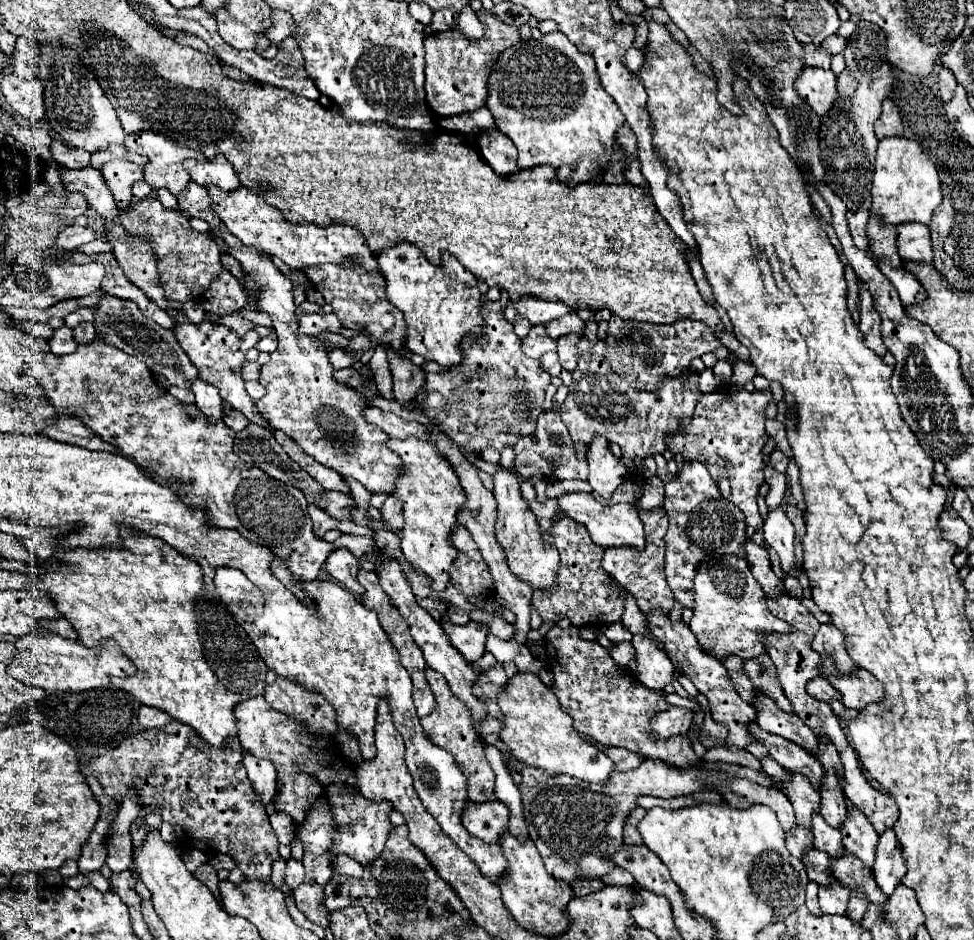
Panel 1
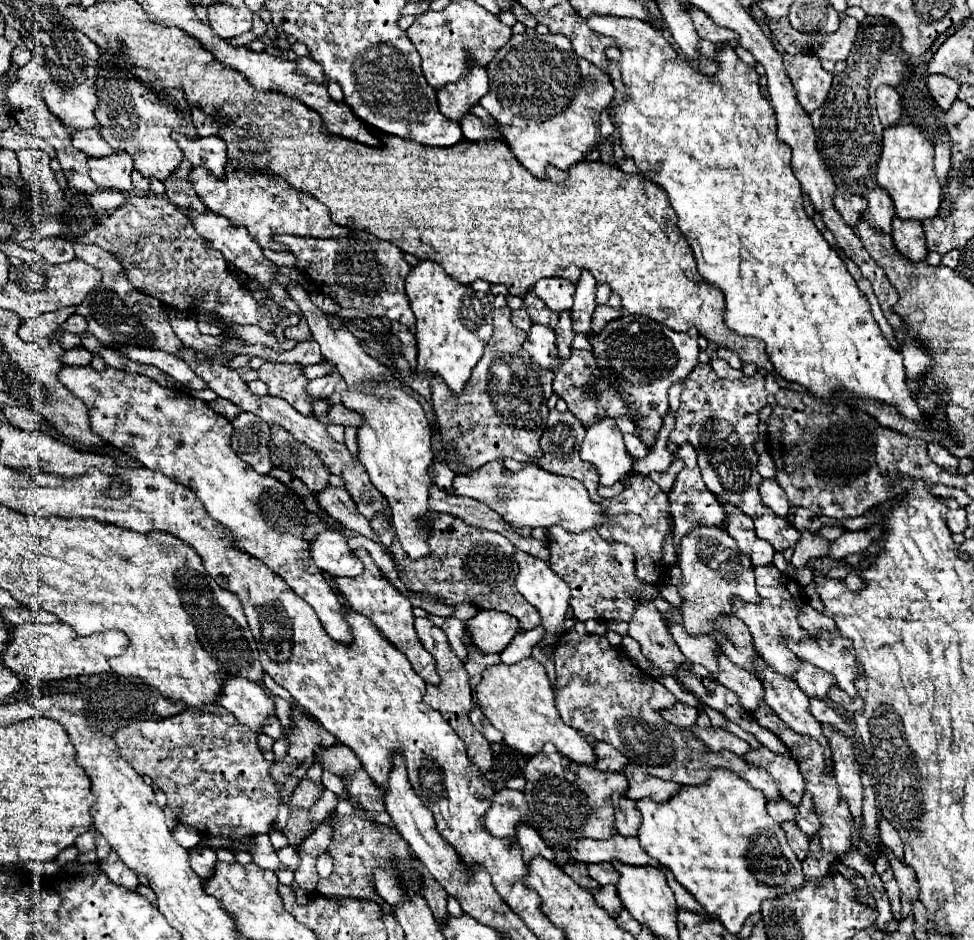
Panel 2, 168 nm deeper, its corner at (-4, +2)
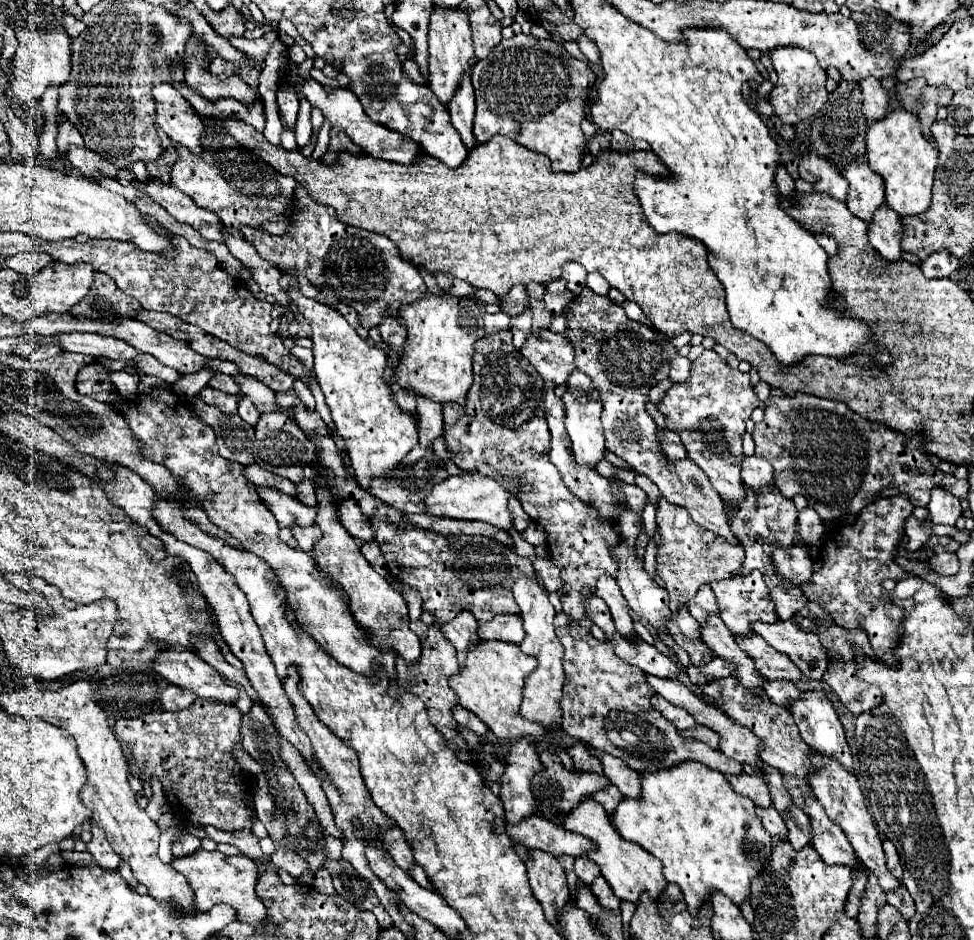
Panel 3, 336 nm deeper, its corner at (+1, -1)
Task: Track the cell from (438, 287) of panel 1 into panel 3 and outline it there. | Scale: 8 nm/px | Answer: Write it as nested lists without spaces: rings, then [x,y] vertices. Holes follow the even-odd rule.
[[[425,293],[419,301],[407,303],[399,307],[399,313],[403,317],[403,323],[407,327],[407,343],[405,353],[401,357],[401,365],[397,369],[399,385],[405,387],[411,393],[421,393],[437,403],[459,403],[463,405],[465,395],[469,387],[473,385],[473,369],[471,369],[471,357],[473,357],[473,345],[485,337],[485,325],[483,325],[483,307],[473,297],[455,297],[455,295],[435,295]]]

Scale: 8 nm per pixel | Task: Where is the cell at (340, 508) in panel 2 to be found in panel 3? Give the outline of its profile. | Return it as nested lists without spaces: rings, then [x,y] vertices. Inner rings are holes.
[[[305,479],[303,483],[297,485],[297,499],[307,505],[307,507],[313,507],[317,505],[317,489],[315,489],[315,483]]]

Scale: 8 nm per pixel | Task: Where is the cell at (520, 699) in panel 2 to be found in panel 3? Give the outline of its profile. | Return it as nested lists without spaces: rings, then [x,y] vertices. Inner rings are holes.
[[[481,641],[471,645],[471,651],[467,655],[467,665],[465,669],[459,671],[459,675],[451,677],[451,687],[459,697],[459,705],[473,711],[497,739],[517,741],[525,737],[539,743],[545,737],[547,729],[535,721],[523,719],[523,715],[519,713],[523,701],[525,677],[531,675],[535,667],[537,659],[525,655],[519,649],[519,645],[503,641]]]

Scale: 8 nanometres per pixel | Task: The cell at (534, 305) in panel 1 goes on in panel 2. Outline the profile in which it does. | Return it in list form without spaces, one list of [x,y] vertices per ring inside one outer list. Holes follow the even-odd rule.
[[[542,278],[534,284],[536,296],[554,312],[572,310],[574,284],[564,278]]]

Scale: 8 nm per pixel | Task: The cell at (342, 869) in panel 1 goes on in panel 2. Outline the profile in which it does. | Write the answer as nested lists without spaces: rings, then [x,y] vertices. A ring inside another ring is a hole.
[[[320,854],[318,860],[316,860],[316,870],[318,870],[318,876],[320,878],[328,878],[330,872],[332,872],[332,860],[328,854]]]

